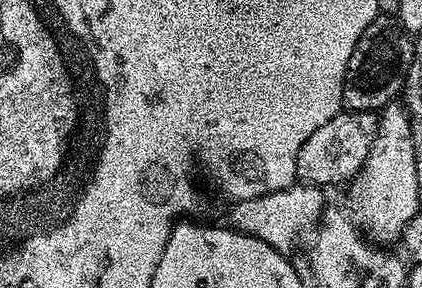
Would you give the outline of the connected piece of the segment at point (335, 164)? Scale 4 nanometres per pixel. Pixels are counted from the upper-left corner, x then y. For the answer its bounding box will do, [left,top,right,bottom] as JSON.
[297,110,378,185]

